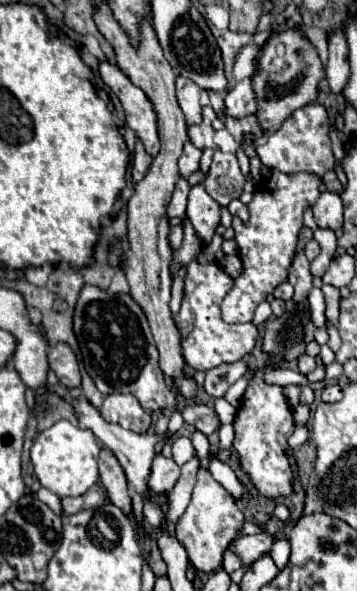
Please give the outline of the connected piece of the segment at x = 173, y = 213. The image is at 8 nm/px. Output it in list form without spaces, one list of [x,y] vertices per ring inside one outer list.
[[[180,177],[172,195],[172,201],[168,205],[168,217],[182,217],[186,213],[186,201],[188,201],[188,193],[190,193],[192,185],[188,183],[186,177]]]

